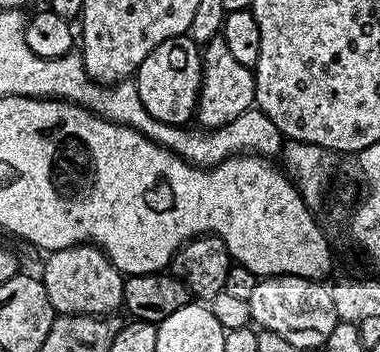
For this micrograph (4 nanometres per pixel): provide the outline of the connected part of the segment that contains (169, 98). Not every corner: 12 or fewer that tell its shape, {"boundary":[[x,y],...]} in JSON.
{"boundary":[[184,35],[159,42],[135,87],[151,118],[188,125],[201,52]]}

